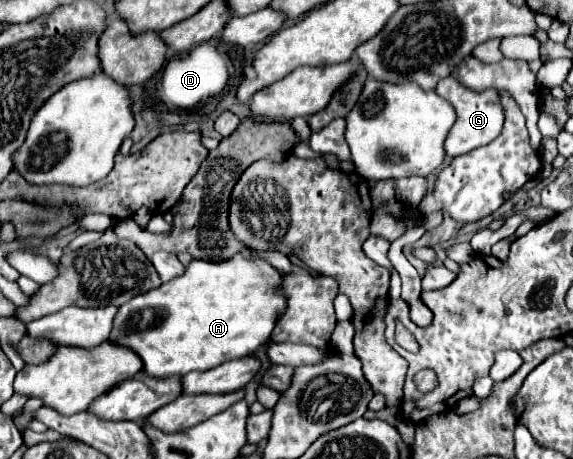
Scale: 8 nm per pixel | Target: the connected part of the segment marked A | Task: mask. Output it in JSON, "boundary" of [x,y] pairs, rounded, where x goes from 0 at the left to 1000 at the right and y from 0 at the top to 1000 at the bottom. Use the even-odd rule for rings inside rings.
{"boundary":[[[417,553],[410,558],[410,566],[396,566],[396,575],[361,575],[354,566],[337,566],[319,601],[281,619],[277,627],[239,641],[236,649],[208,667],[187,745],[229,758],[250,784],[250,810],[264,824],[298,824],[319,819],[333,806],[368,806],[389,789],[435,776],[442,763],[469,745],[483,688],[497,671],[497,649],[483,641],[483,623],[487,593],[469,571],[452,562]],[[253,671],[271,675],[271,702],[253,719],[222,715],[229,688],[250,680]]]}

